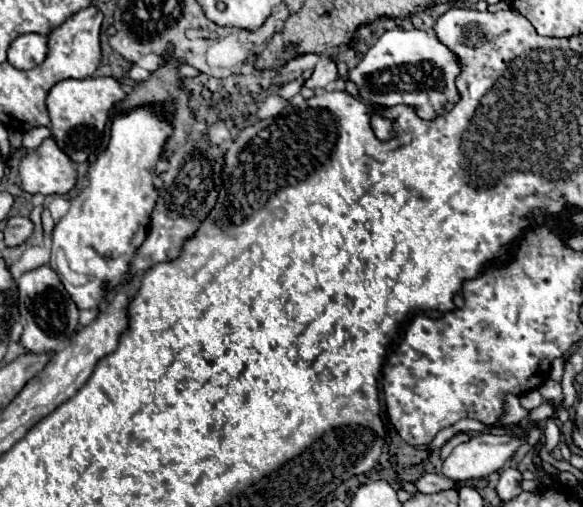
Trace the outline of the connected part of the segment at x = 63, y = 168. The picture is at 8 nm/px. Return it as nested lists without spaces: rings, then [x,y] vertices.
[[[47,138],[41,142],[37,150],[27,152],[19,160],[19,178],[21,178],[21,188],[27,194],[51,196],[51,194],[67,194],[75,186],[77,174],[75,174],[75,164],[69,160],[69,156],[59,150],[53,138]]]

